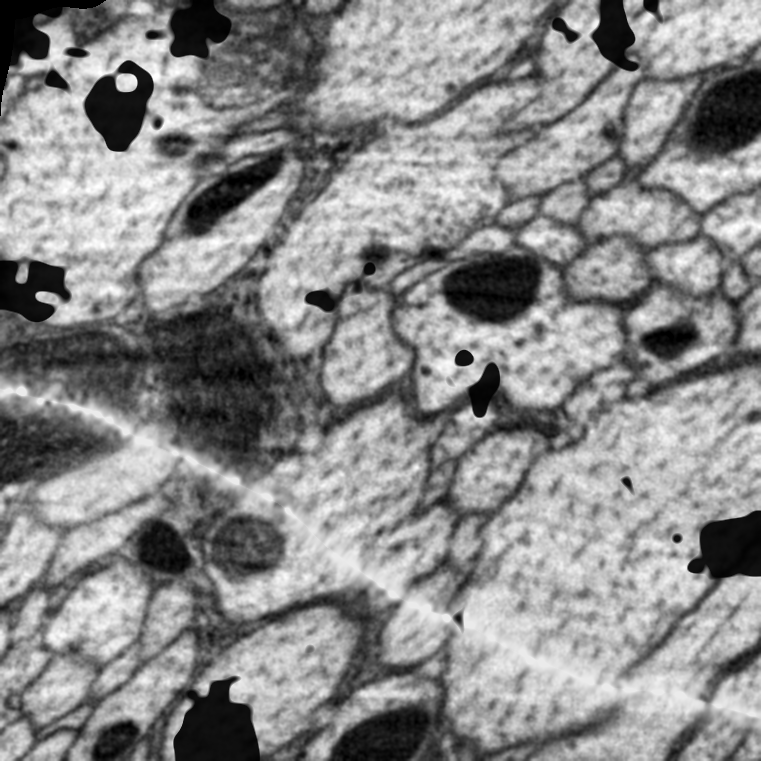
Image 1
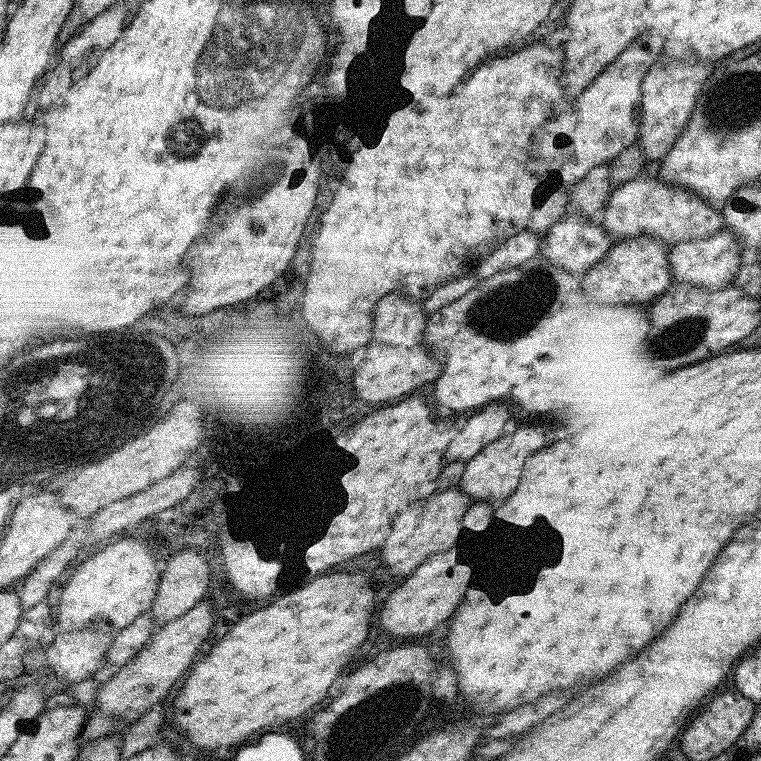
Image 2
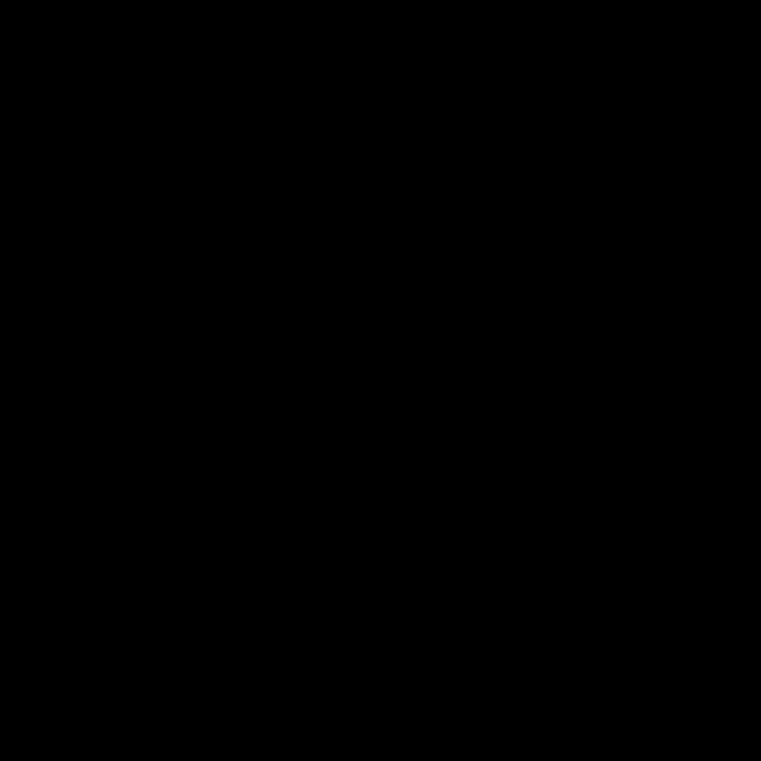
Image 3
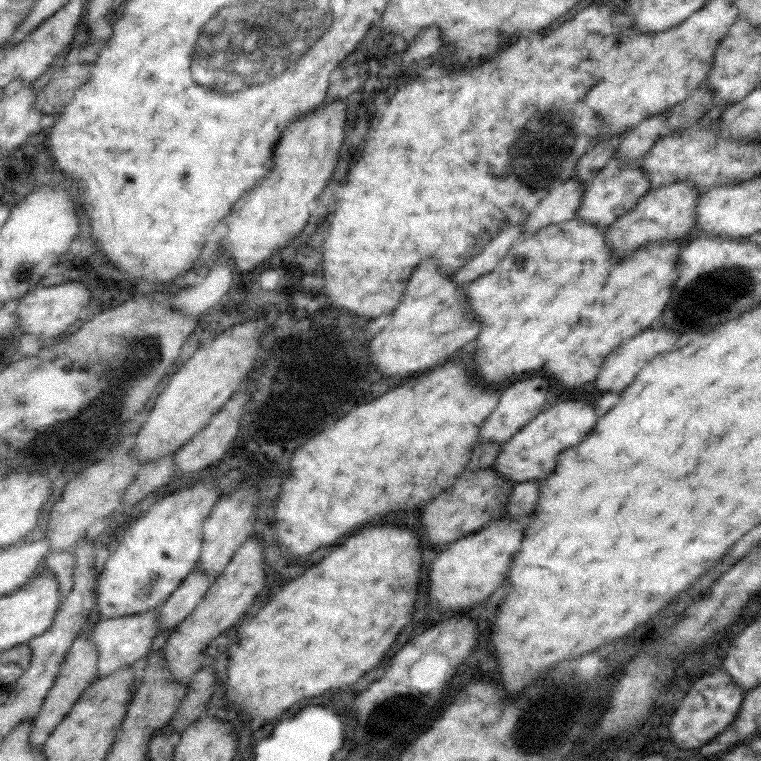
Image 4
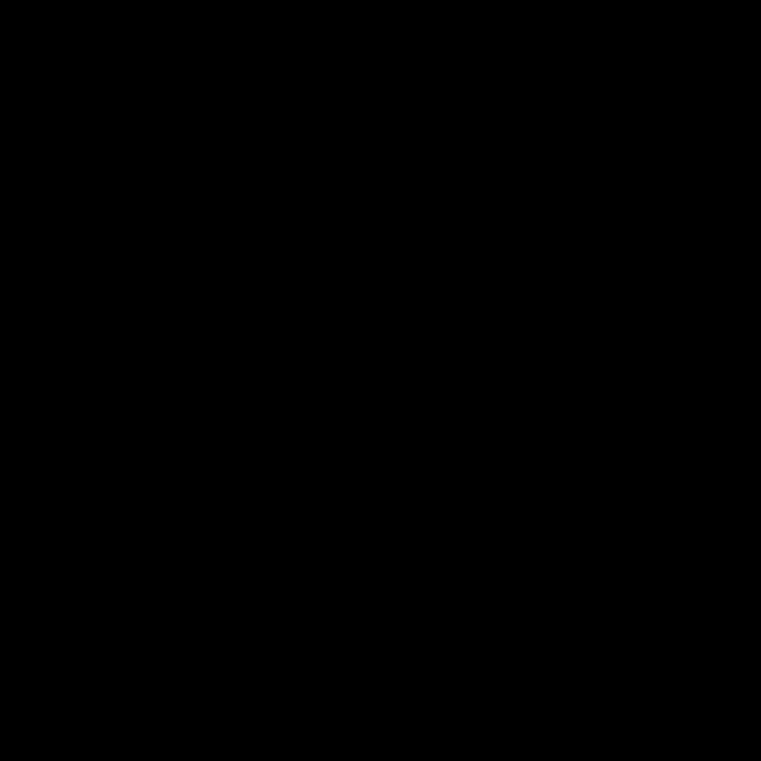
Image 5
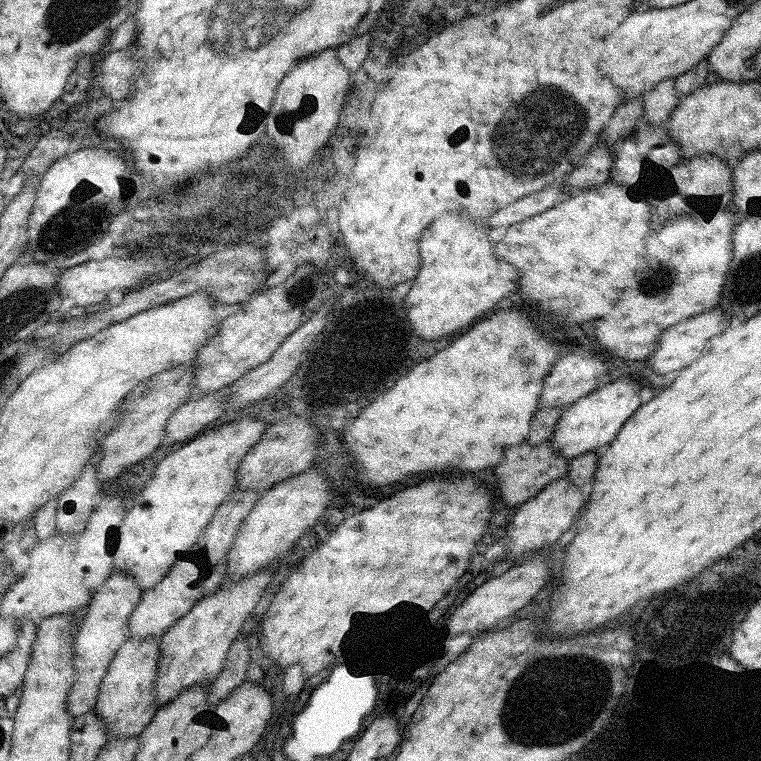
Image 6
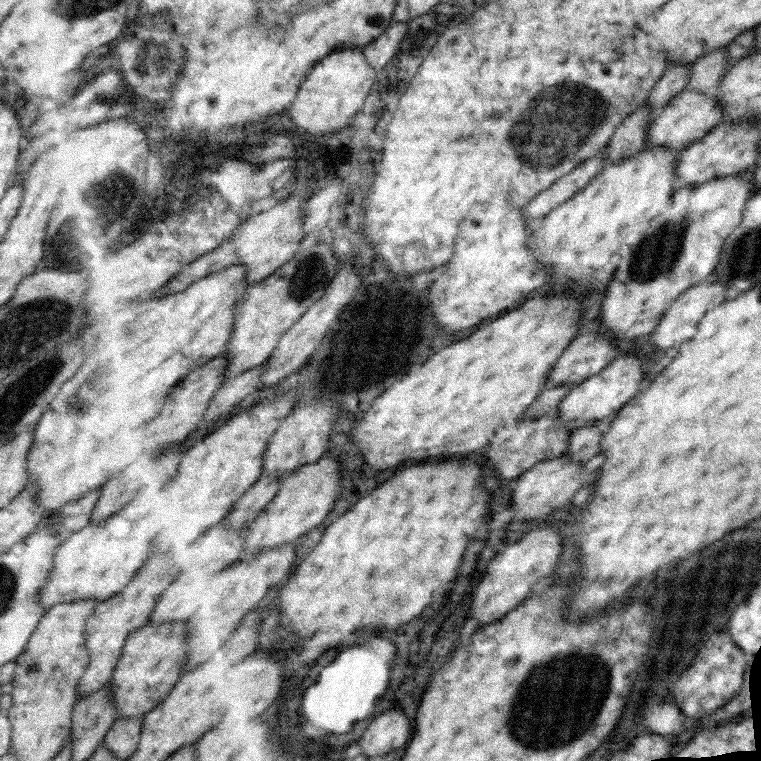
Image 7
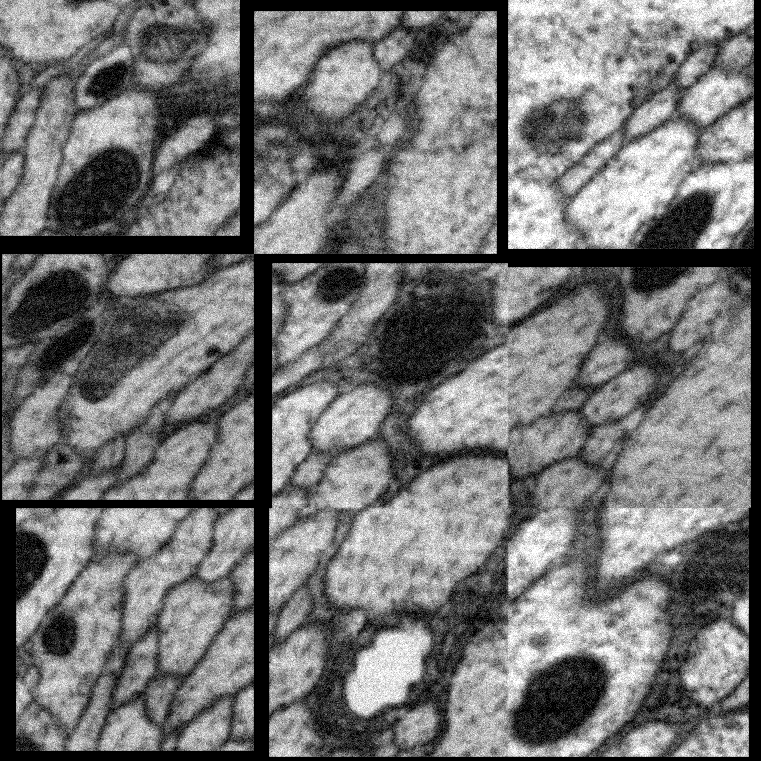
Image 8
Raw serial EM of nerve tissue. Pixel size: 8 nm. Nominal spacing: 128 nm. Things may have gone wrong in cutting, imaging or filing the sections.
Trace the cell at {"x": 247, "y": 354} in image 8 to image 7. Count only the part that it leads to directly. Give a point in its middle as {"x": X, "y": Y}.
{"x": 185, "y": 408}

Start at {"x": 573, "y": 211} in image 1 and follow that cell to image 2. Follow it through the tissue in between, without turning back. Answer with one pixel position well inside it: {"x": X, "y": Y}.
{"x": 588, "y": 199}

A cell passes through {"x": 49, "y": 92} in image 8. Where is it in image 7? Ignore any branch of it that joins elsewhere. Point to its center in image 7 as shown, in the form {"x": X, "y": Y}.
{"x": 22, "y": 250}

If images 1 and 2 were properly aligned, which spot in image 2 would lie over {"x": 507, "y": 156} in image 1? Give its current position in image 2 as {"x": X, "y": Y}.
{"x": 514, "y": 158}

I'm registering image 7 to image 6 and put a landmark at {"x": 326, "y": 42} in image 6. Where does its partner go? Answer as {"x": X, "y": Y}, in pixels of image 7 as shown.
{"x": 344, "y": 49}

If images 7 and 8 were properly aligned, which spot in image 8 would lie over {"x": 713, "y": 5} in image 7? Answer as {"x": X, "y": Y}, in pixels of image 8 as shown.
{"x": 716, "y": 4}

